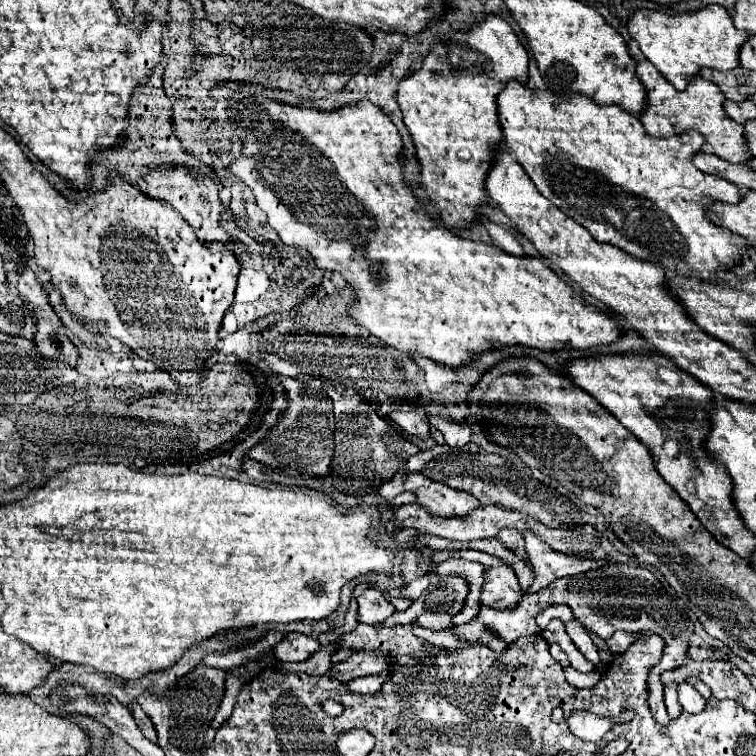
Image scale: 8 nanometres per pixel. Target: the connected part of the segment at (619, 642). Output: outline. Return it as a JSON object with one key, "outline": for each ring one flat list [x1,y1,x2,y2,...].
{"outline":[[617,631,609,641,607,641,607,647,613,651,613,653,623,653,633,641,637,639,635,633,627,633,627,631]]}

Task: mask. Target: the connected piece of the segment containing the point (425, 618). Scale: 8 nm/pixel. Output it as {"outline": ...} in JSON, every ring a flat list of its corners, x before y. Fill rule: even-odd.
{"outline":[[423,613,417,619,417,623,427,627,427,629,445,629,445,627,451,625,451,619,453,619,453,615,445,615,445,613,435,613,435,615,425,615]]}

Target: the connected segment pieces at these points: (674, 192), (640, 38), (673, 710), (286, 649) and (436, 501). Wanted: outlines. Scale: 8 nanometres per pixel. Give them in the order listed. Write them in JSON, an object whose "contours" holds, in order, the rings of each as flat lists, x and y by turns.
{"contours":[[[505,85,505,89,497,95,497,115,499,115,499,125,503,129,503,145,515,155,517,163,525,169,525,173,529,175,529,179,533,181,537,191,543,197,547,197,555,207,559,207,565,215,569,215,571,219,581,223,597,241,621,247,623,251,627,251,629,255,635,255,637,259,659,261,669,271,675,271,677,275,683,275,683,277,693,277,693,279,703,281,703,283,711,283,715,279,713,277,715,269,733,267,735,263,739,263,747,255,747,243,737,245,737,241,733,237,727,237,727,241,723,241,721,227,711,225,707,221,707,217,705,217,705,211,707,211,709,203,713,203,713,201,737,203,741,199,741,191,739,191,737,185,733,185,733,183,729,183,725,179,717,179,717,175,705,175,703,171,699,171,693,165,691,155,697,153,701,149,701,145,703,145,703,137,697,131,685,131,685,133,679,133,679,135,673,135,673,137,653,137,653,135,647,135,647,131,643,129,641,121,635,115,623,111,617,105,603,105,601,107,601,105,595,105,585,95,571,95,571,101,553,101,553,95,549,91,529,89,527,85]],[[707,5,697,11,669,15,655,9,637,9,637,15,629,15,629,35,639,43,643,55,663,73,663,77,679,91,683,91,693,75,701,67,729,71,739,65,739,47,749,37,745,31,733,27,731,15,721,5]],[[669,682,664,686,664,703,671,720,679,717,682,713,682,707,678,702,677,694,678,682]],[[289,633,275,645,275,657,282,663,307,660,319,648,319,641,303,633]],[[397,473,379,489,385,501,393,501,403,491,411,491,417,497,417,503,433,515,469,515,469,511,479,507,479,501,473,495,431,481,421,473,407,473,405,479,401,473]]]}

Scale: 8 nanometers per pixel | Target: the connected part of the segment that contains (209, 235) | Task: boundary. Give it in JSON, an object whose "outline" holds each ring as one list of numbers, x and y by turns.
{"outline":[[157,165,149,169,149,173,143,179,147,185,147,195,169,201,181,213,181,217,185,217,185,221,193,227,202,244,209,245,211,241,223,243,229,241,229,235,223,229,219,229,219,215,225,211,225,207,217,197,217,185,213,183,213,179,185,165]]}

